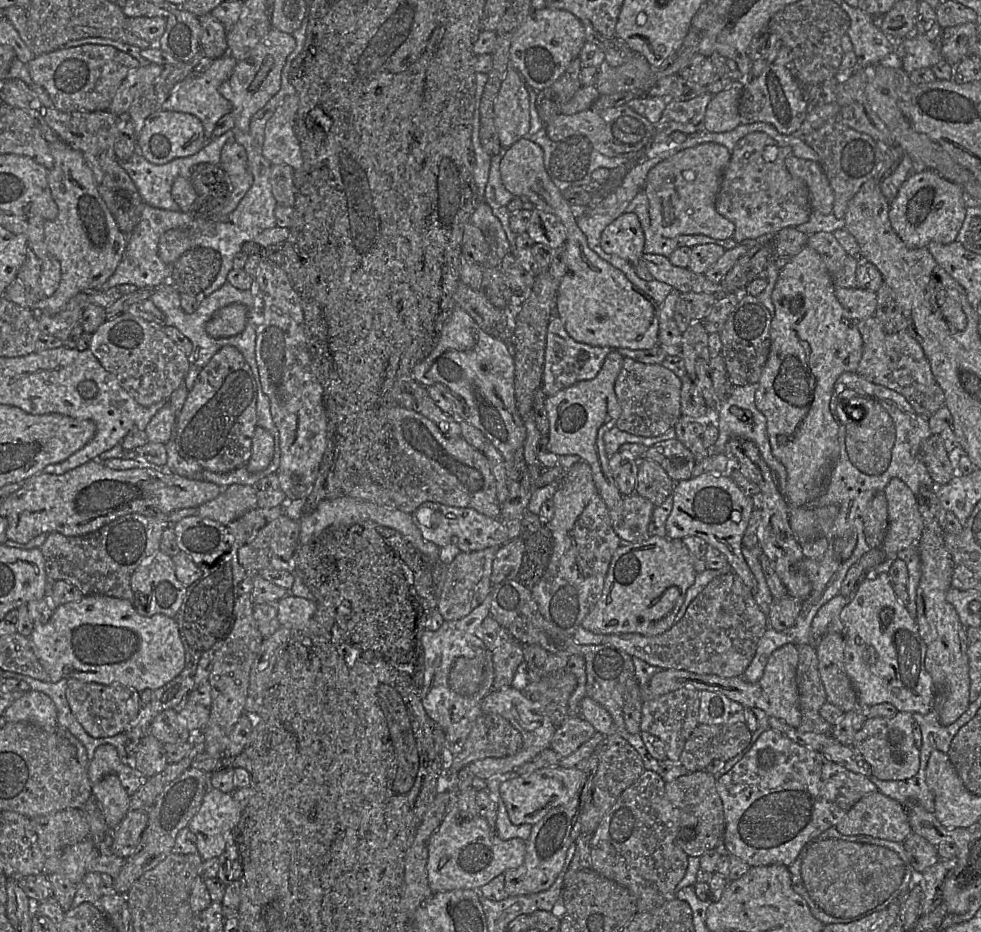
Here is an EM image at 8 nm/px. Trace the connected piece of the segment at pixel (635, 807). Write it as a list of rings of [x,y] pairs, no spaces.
[[[645,770],[642,775],[628,787],[618,798],[616,803],[607,812],[596,831],[594,832],[591,840],[591,868],[594,869],[600,875],[607,879],[616,882],[617,884],[627,888],[636,898],[637,912],[648,912],[655,908],[658,908],[665,903],[677,899],[676,886],[684,878],[686,870],[688,868],[689,856],[676,844],[676,836],[680,826],[680,811],[672,805],[665,793],[666,781],[659,774],[653,771]]]

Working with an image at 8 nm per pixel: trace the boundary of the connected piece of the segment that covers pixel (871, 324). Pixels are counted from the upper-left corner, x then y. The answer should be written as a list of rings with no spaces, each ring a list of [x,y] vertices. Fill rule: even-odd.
[[[874,315],[859,320],[857,328],[863,341],[863,353],[856,371],[858,375],[903,395],[914,411],[926,419],[945,405],[944,393],[932,374],[923,348],[907,330],[887,333]]]

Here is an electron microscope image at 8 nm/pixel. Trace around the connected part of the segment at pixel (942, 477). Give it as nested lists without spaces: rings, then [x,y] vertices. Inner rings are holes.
[[[931,434],[920,446],[920,458],[924,462],[932,481],[945,485],[956,474],[943,441],[939,435]]]

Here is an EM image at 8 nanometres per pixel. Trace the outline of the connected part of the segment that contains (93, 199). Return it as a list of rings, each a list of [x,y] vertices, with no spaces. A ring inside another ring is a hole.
[[[61,139],[49,143],[54,165],[48,172],[48,184],[58,206],[58,215],[44,225],[45,243],[59,261],[61,279],[55,293],[32,302],[22,283],[16,279],[3,297],[34,313],[57,313],[70,299],[85,291],[95,291],[115,272],[127,246],[127,235],[118,227],[101,197],[91,169],[82,154]]]

